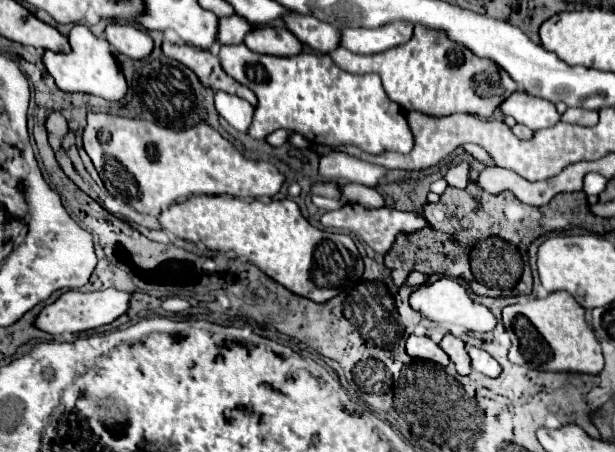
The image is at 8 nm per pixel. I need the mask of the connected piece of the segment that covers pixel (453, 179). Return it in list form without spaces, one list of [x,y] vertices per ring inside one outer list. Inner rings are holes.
[[[462,161],[456,166],[448,168],[448,172],[444,174],[444,180],[448,182],[448,186],[454,186],[459,189],[465,189],[469,182],[470,164]]]

